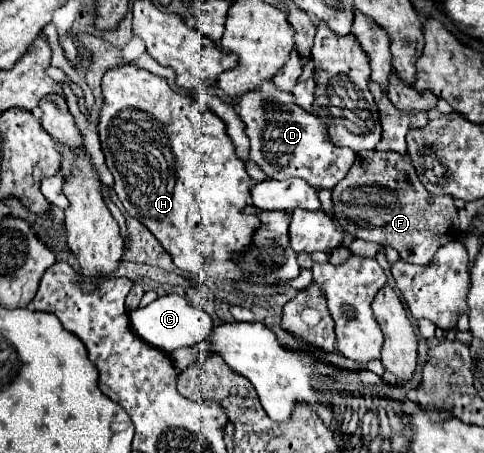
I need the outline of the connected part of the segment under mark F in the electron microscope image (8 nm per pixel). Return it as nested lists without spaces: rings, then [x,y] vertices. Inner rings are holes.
[[[377,149],[361,151],[353,163],[353,169],[347,173],[345,179],[341,179],[341,183],[331,193],[333,193],[333,215],[337,223],[343,227],[343,231],[347,231],[357,239],[379,243],[381,247],[393,247],[407,263],[425,265],[433,259],[433,253],[441,245],[461,237],[457,207],[453,203],[453,197],[431,195],[419,181],[409,161],[409,155],[401,155],[395,151],[377,151]]]

